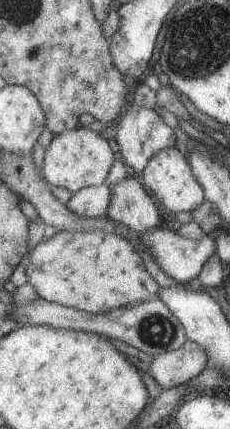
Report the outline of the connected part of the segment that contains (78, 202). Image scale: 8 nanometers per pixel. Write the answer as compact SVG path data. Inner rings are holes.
M105 182L102 185L83 187L72 194L66 204L67 208L70 208L71 212L88 219L105 217L111 198L111 191L108 185Z

